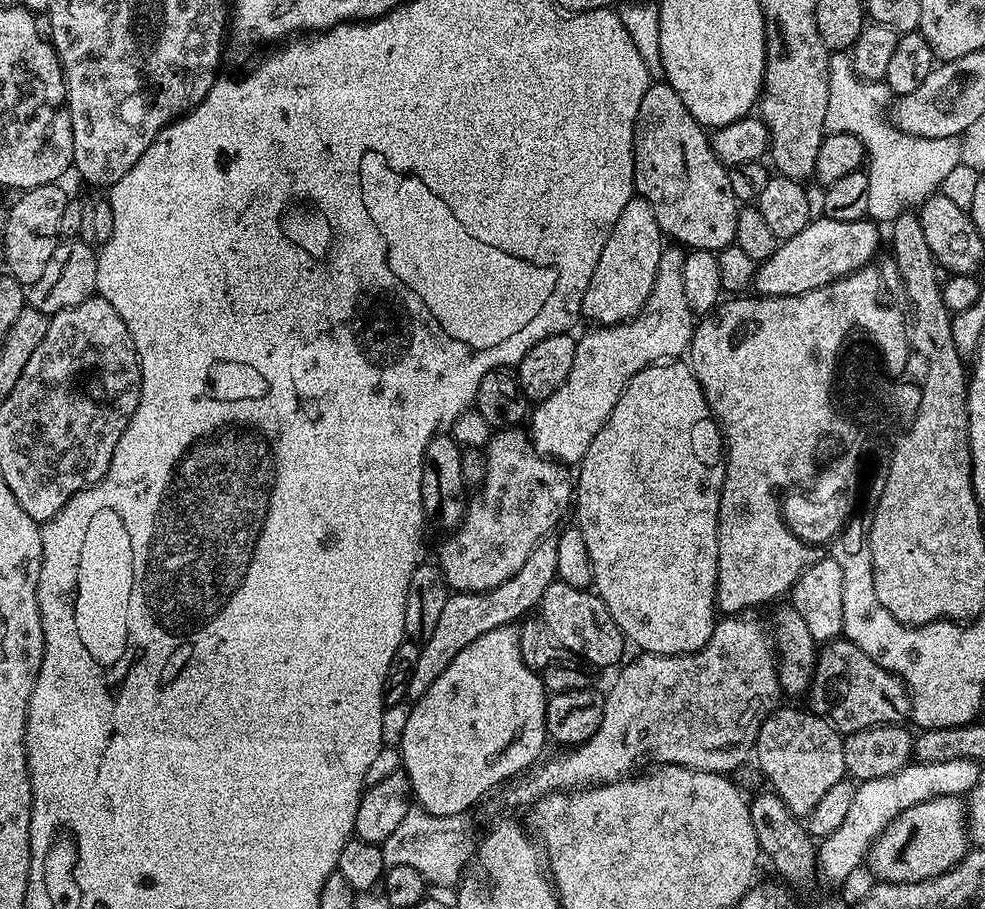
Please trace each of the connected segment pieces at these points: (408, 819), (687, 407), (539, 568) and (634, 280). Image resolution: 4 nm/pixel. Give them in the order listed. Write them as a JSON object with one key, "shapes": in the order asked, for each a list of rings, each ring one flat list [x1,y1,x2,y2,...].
{"shapes":[[[419,806,410,808,401,825,381,845,385,867,409,866,418,870,425,881,436,880,440,886,455,887,474,850,476,834,470,828,469,818,467,813,432,815]],[[661,362,652,364,648,368,642,369,638,374,634,374,634,378,630,378,630,382,622,390,622,394,618,398,618,402,614,406,614,410,610,414,610,418,606,418,606,422,602,426,602,430,598,430,598,434,594,434,594,442,590,442,590,450,586,450,586,454,581,458,577,475,574,480,574,512,576,508,575,527,582,530,582,538,586,542,586,550,590,554,590,566,592,567,592,582,594,592,600,597,601,602,606,606,606,610,613,616,614,622,621,629,625,639,632,645,636,644,639,651,643,653,657,653,659,656,680,656,682,653,694,653,698,649,702,649,708,644,712,629,716,626,718,619,718,609,716,607,716,567,718,566,718,542,716,541,716,527,718,526,718,510,720,509,720,492,724,488,724,462,725,453,722,451,722,433,719,424,716,423,716,417,712,415,710,406,706,402,706,398,702,394,702,386,698,382,698,378,693,374,691,367,684,362]],[[549,534,536,543,522,570,518,570,514,578,506,578,502,586,494,586,494,590,485,592,457,592,449,595,430,638,420,644,418,662,408,679,407,699,415,702,422,694,426,694,426,690,434,686,438,674,442,674,442,670,446,670,446,666,450,666,450,662,454,662,454,658,458,658,458,654,462,654,462,650,474,642,474,638,482,638,482,634,490,634,490,630,498,630,498,626,516,624,519,616,526,615,531,608,535,609,547,588,557,579,557,570,558,542,555,535]],[[633,195,622,214,618,214,618,222,614,222,606,246,602,246,598,266,594,266,594,274,580,303,583,319,592,320,588,322,596,326,633,320,642,310,646,298,650,298,650,290,661,275,660,255,664,252,664,244,666,240,650,202]]]}

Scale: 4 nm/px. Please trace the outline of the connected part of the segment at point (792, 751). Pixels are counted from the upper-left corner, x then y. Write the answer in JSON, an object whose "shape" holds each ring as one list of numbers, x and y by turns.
{"shape":[[777,707,762,722,758,730,758,738,754,749,754,761,760,767,762,775,768,779,767,787,785,803,789,811,797,818,805,818,814,810,822,794,845,779,844,770,844,736,837,732,832,725,826,723,821,716,816,716,811,710,800,708]]}

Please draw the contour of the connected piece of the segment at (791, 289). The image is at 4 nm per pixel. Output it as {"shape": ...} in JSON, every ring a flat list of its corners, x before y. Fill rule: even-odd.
{"shape":[[868,218,852,221,813,219,806,230,794,234,794,238,777,243,774,254,759,261,754,281,755,291,760,291,757,293,761,297,797,296,841,280,859,268,869,267,880,248,880,232,875,227,879,228]]}

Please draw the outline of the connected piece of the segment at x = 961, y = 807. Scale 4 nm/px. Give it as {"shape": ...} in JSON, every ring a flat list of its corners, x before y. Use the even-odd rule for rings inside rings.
{"shape":[[939,796,902,810,868,847,866,868,885,884,922,882,955,868,969,851,965,801,959,796]]}

